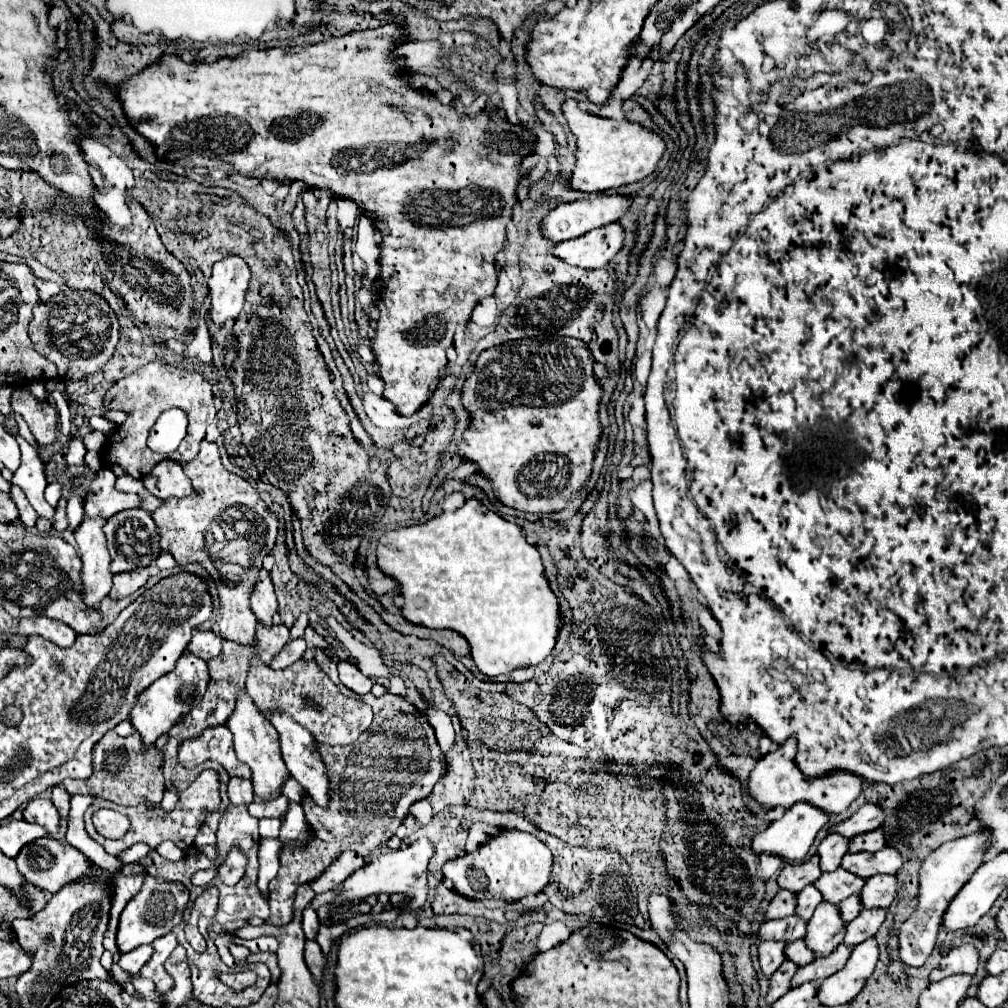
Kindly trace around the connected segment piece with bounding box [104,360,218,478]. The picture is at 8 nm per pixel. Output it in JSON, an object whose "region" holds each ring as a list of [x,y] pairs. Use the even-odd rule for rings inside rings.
{"region":[[[152,360],[146,366],[138,368],[134,374],[118,380],[106,392],[104,398],[106,398],[106,410],[128,412],[128,420],[118,430],[116,446],[120,446],[120,452],[124,452],[124,474],[128,474],[132,478],[144,478],[164,458],[172,458],[180,464],[192,460],[200,448],[200,442],[206,436],[208,424],[216,422],[216,414],[218,414],[210,384],[198,372],[188,372],[184,368],[168,364],[164,360]],[[168,408],[182,408],[190,418],[190,430],[178,450],[174,450],[170,454],[156,454],[146,444],[148,432],[154,426],[154,422],[158,420],[158,416]]]}

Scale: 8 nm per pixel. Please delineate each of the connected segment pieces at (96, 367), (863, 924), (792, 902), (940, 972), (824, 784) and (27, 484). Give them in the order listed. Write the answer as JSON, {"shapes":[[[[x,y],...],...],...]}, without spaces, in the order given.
{"shapes":[[[[72,290],[36,306],[28,334],[34,348],[58,366],[62,380],[82,380],[100,372],[102,366],[112,358],[120,338],[118,330],[118,318],[106,302],[92,292]]],[[[866,908],[858,914],[856,920],[852,920],[846,928],[846,936],[844,936],[844,944],[856,946],[860,942],[864,942],[866,938],[874,938],[876,932],[880,930],[880,926],[886,920],[886,908]]],[[[780,890],[776,894],[776,898],[770,902],[768,910],[766,910],[766,920],[770,918],[784,918],[784,916],[790,916],[794,910],[796,910],[796,896],[794,892],[788,892],[788,890]]],[[[974,944],[956,946],[940,960],[938,968],[932,970],[930,982],[942,980],[952,974],[976,974],[978,962],[980,962],[980,956],[978,956],[978,950],[974,948]]],[[[796,736],[788,738],[784,744],[780,744],[776,748],[776,752],[770,752],[756,762],[756,768],[750,774],[748,792],[764,808],[776,808],[776,806],[790,808],[792,804],[806,800],[806,802],[812,802],[814,806],[822,808],[828,814],[838,814],[838,812],[844,812],[862,794],[864,784],[866,784],[864,778],[854,776],[844,770],[834,770],[826,776],[818,776],[818,778],[808,780],[808,776],[804,776],[804,772],[800,772],[794,756],[796,756]]],[[[30,446],[30,450],[22,450],[22,464],[20,468],[14,472],[12,484],[20,486],[30,504],[34,506],[34,510],[38,512],[38,516],[44,516],[48,520],[54,520],[54,512],[56,508],[52,508],[46,500],[44,500],[44,488],[46,488],[46,474],[44,474],[44,462],[40,460],[40,454],[36,448]]]]}

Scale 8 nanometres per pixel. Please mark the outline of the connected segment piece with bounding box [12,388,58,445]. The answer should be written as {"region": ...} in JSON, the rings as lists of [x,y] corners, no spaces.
{"region":[[[26,388],[14,390],[12,396],[12,410],[22,414],[30,432],[38,440],[39,445],[54,444],[56,442],[56,426],[58,426],[58,412],[48,402],[38,402]]]}

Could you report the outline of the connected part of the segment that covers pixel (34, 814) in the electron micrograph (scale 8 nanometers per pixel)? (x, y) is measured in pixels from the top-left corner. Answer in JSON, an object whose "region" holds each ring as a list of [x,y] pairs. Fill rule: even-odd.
{"region":[[[48,798],[30,800],[24,810],[24,820],[32,824],[40,824],[48,832],[48,836],[54,836],[60,830],[60,814]]]}

